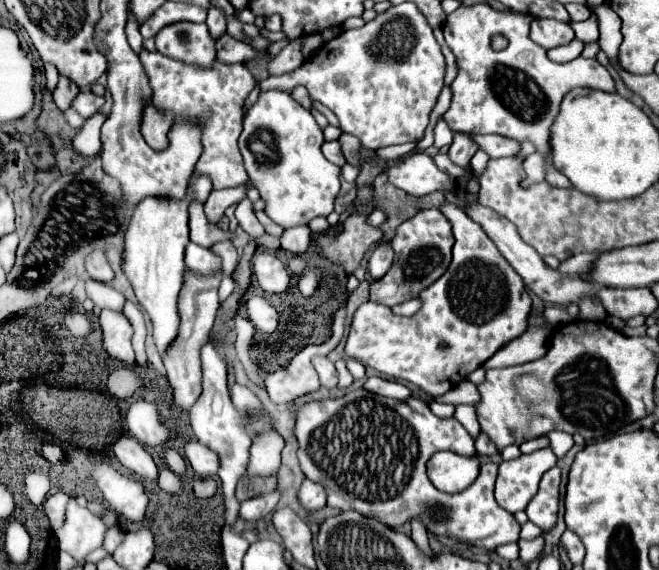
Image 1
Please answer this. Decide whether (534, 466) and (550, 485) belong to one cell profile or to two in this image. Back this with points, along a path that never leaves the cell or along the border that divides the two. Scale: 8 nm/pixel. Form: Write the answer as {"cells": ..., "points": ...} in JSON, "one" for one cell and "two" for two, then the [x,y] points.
{"cells":"two","points":[[525,511],[528,503],[538,492],[542,475],[552,467],[557,466]]}

